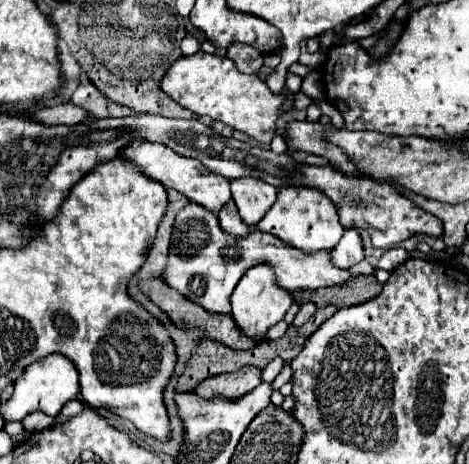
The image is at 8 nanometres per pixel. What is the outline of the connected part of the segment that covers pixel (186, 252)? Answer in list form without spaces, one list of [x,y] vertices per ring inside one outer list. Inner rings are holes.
[[[190,203],[178,213],[174,221],[170,263],[166,267],[164,281],[210,313],[230,313],[230,297],[236,283],[250,267],[258,263],[270,263],[276,269],[278,283],[290,291],[294,289],[316,291],[320,287],[342,285],[352,277],[372,275],[375,272],[375,268],[368,261],[362,261],[350,269],[338,269],[330,259],[330,251],[304,253],[296,247],[282,243],[278,237],[256,229],[248,237],[226,233],[222,231],[218,217],[212,211],[208,211],[198,203]]]

